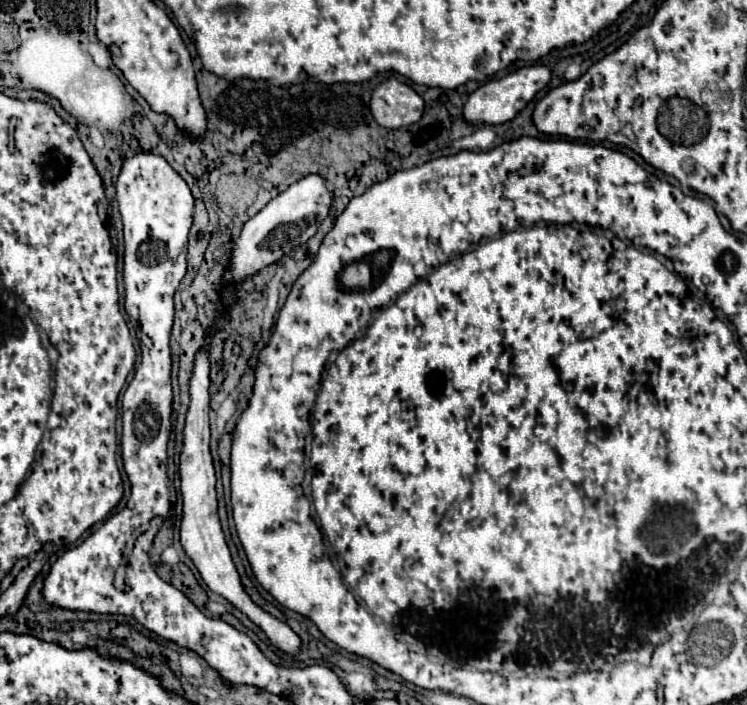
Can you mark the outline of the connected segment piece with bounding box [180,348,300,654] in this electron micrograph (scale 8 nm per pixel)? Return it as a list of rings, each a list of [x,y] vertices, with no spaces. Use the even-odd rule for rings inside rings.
[[[202,348],[196,354],[194,362],[194,374],[190,380],[190,410],[186,416],[186,426],[184,426],[184,450],[180,456],[180,478],[182,478],[182,498],[184,498],[184,518],[182,518],[182,528],[180,528],[180,540],[186,550],[186,554],[192,558],[194,566],[198,568],[202,580],[208,584],[208,588],[220,596],[224,596],[228,602],[232,602],[238,610],[242,610],[254,624],[258,624],[270,642],[278,646],[280,650],[288,654],[296,654],[300,650],[300,638],[298,634],[286,626],[284,622],[276,620],[262,608],[258,608],[250,596],[244,592],[240,584],[240,576],[236,572],[236,566],[232,562],[230,550],[224,540],[224,532],[218,520],[218,502],[216,502],[216,490],[214,490],[214,466],[212,466],[212,456],[210,456],[210,428],[208,428],[208,410],[210,410],[210,396],[208,396],[208,386],[210,386],[210,366],[208,366],[208,348]]]

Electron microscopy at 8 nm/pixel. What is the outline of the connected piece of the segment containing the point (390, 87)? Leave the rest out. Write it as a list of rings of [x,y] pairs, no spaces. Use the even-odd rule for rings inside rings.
[[[398,78],[380,82],[370,98],[370,112],[380,126],[402,128],[420,120],[424,100]]]

